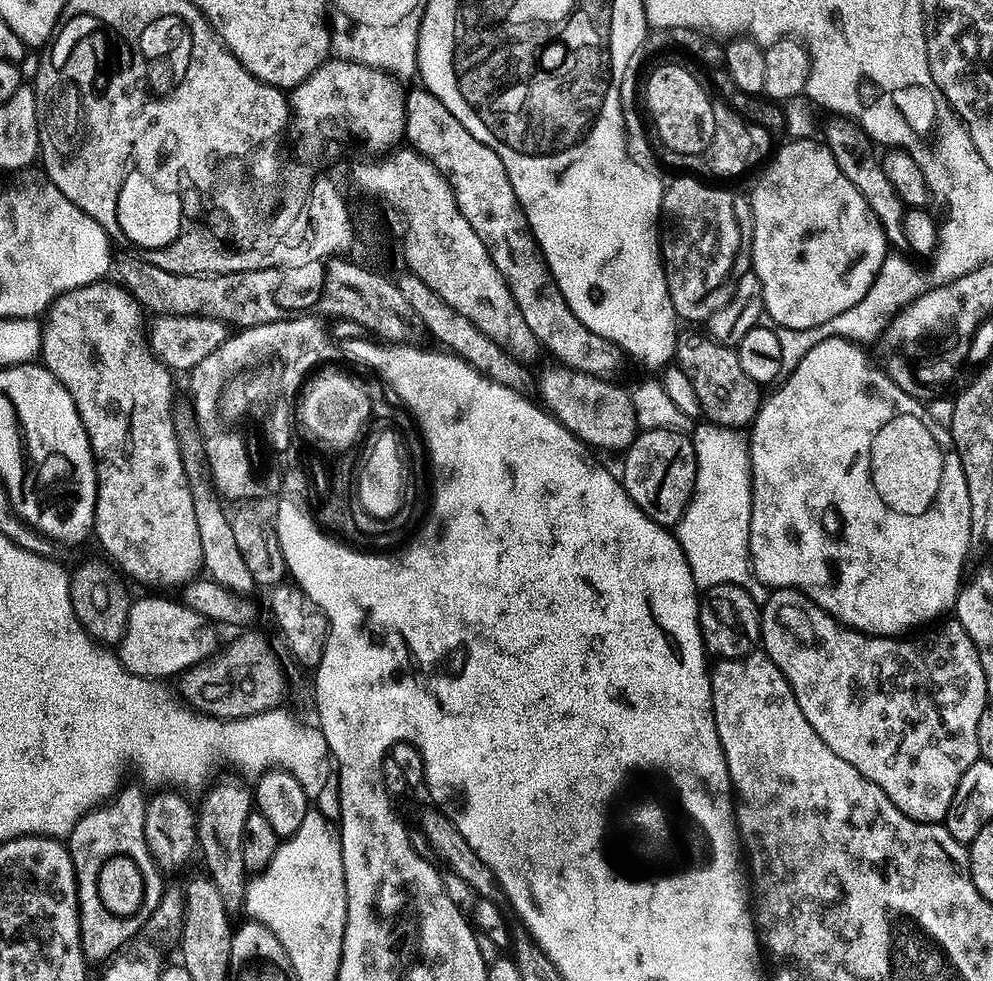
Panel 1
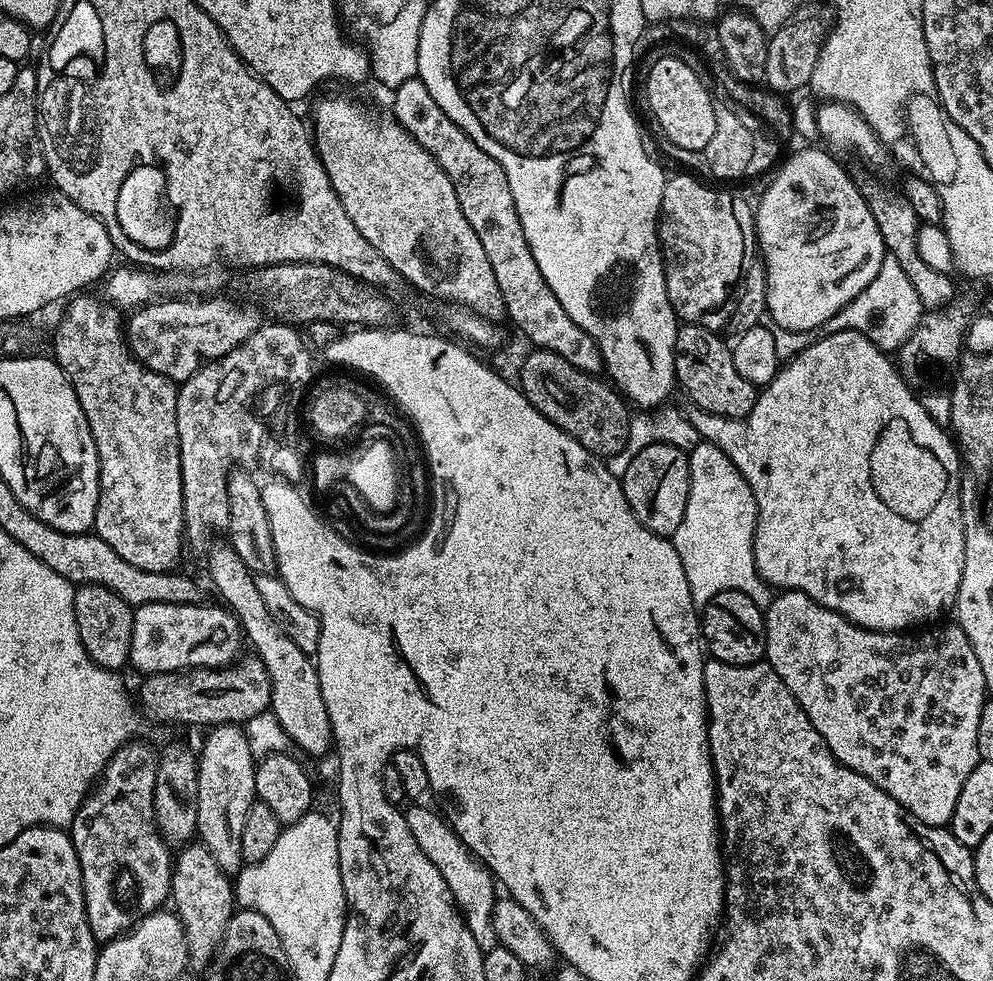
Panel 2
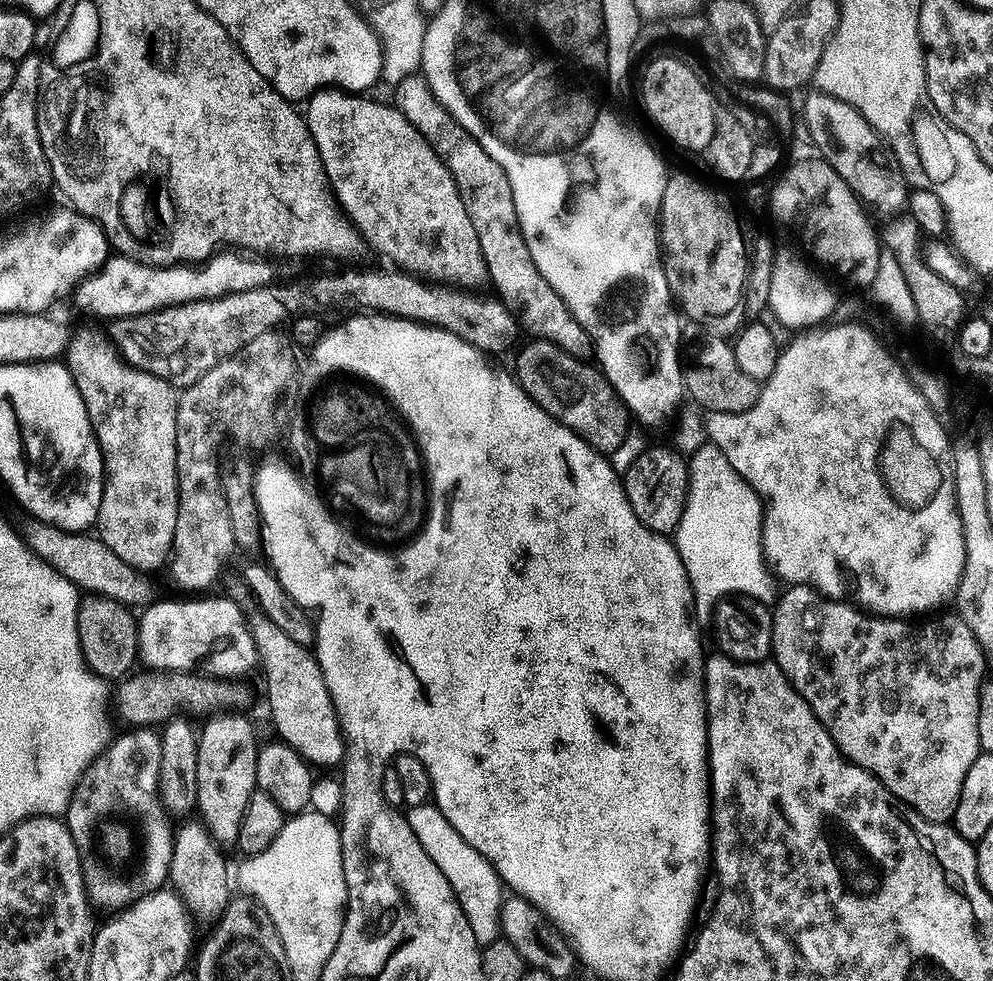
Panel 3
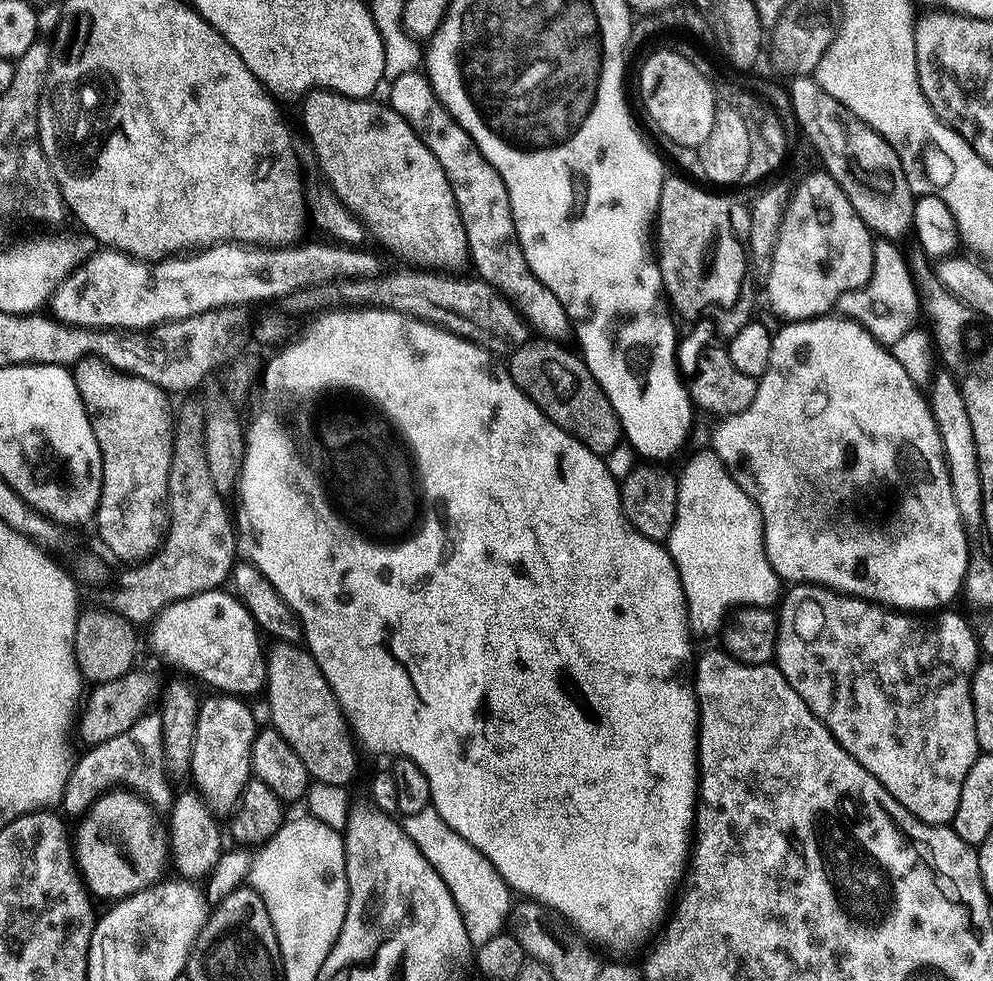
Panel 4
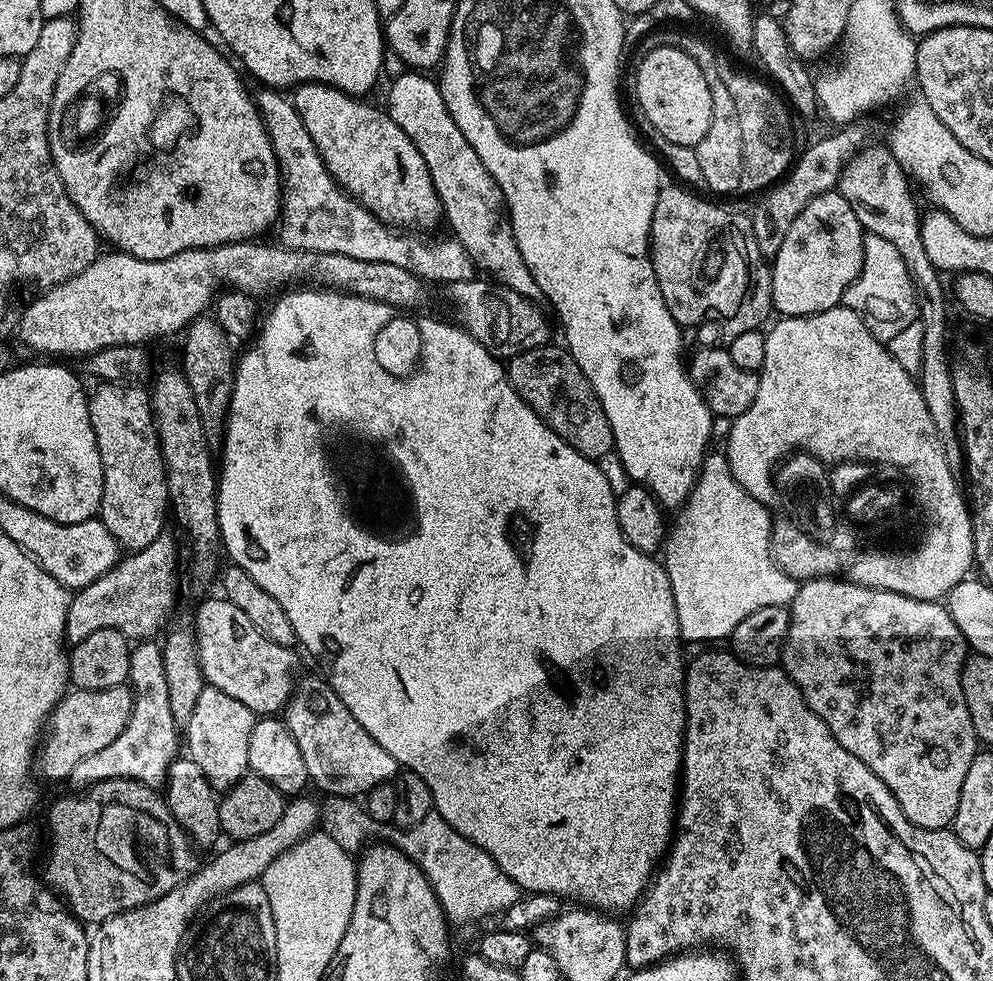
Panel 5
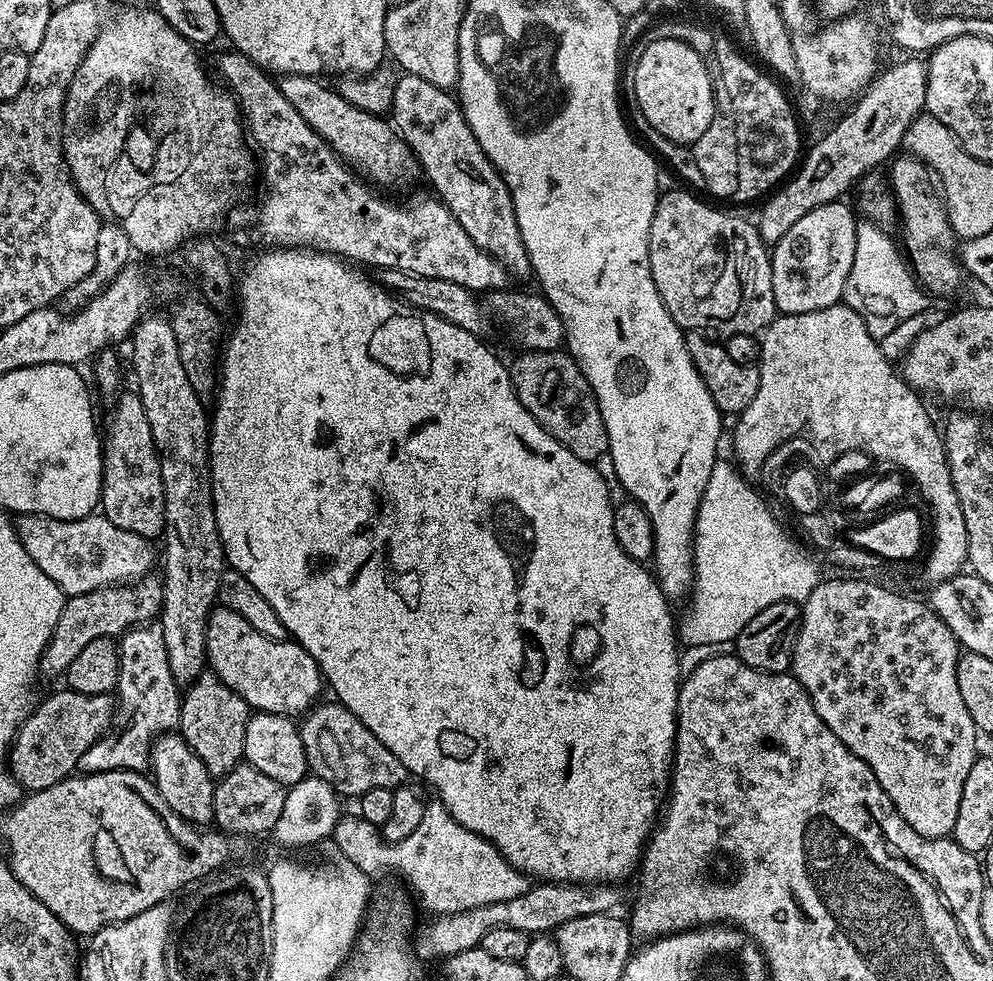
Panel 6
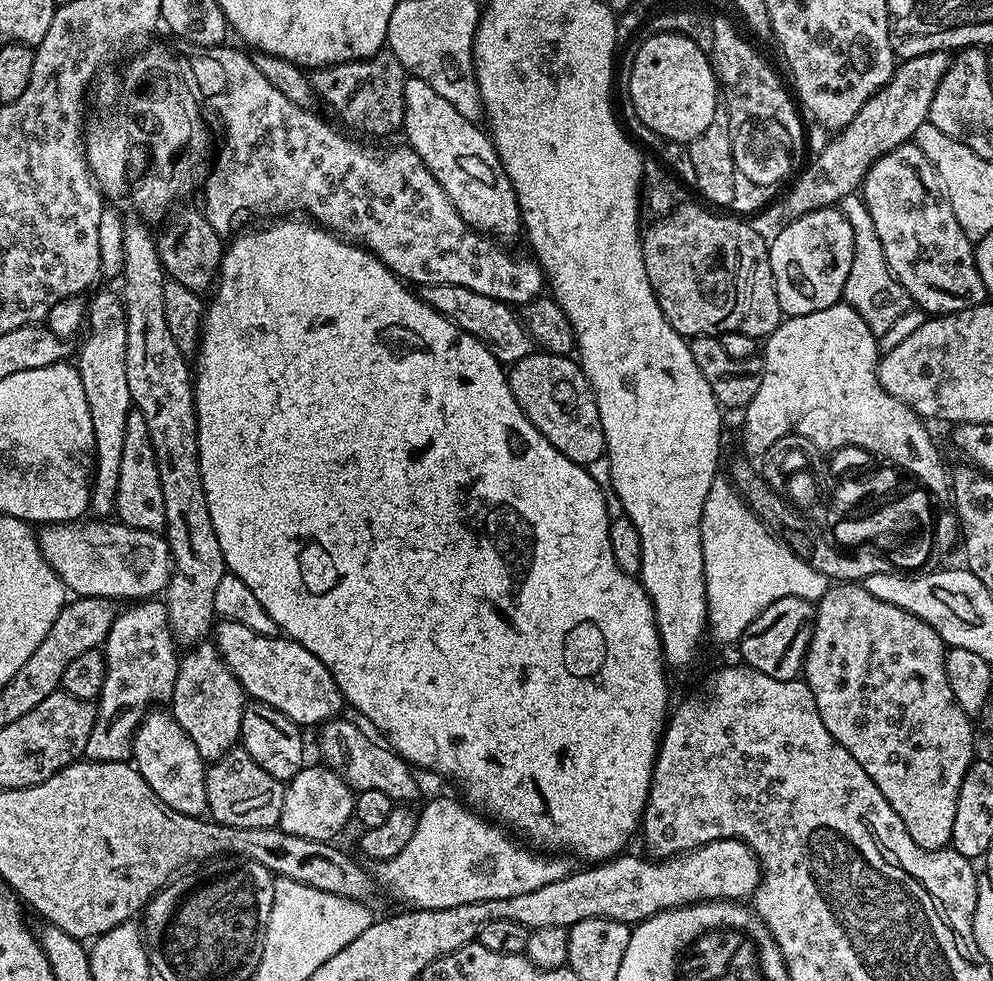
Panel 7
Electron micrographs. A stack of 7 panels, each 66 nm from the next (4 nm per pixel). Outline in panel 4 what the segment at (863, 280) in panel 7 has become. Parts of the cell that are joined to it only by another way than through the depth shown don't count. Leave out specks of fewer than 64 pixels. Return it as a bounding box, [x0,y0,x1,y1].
[835,238,920,348]

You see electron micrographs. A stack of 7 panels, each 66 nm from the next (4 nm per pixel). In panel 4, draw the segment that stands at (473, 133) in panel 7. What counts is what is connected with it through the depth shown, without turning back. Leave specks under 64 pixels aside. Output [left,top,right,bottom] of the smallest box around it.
[387,71,573,341]

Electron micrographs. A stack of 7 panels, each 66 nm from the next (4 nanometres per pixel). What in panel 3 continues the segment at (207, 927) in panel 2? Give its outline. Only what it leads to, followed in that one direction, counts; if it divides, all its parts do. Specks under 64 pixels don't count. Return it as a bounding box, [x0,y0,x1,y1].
[167,819,230,921]

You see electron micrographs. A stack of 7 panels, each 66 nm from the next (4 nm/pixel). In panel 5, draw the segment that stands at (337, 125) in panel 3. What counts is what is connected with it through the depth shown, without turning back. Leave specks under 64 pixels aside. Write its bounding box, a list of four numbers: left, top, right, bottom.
[290,84,441,230]

